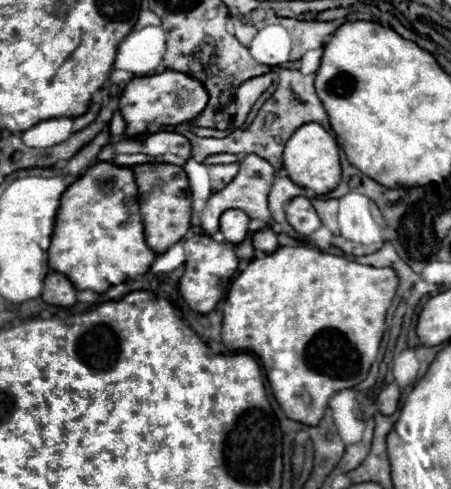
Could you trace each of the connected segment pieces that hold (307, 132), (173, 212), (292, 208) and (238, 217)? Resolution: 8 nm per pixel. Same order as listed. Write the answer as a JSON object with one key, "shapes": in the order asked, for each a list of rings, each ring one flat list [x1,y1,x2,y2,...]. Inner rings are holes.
{"shapes":[[[304,124,300,126,288,140,284,148,284,168,290,174,290,180,302,188,314,190,318,196,332,192,342,176,340,170,340,154,338,144,332,134,328,134,320,124]],[[140,164,132,168,138,184,138,200,140,212,144,218,144,234,146,244,156,252,166,252,172,244,184,238,190,228,190,212,192,212,192,194,188,186,186,172,174,164]],[[298,196,296,200,292,200,288,204,286,220,304,238,308,238,312,232,316,232,322,226,316,210,312,208,312,202,308,198,304,198,304,196]],[[226,210,220,216,220,232,224,234,226,242,240,244,246,238,246,234,248,234,248,222,250,222,250,218,244,212]]]}

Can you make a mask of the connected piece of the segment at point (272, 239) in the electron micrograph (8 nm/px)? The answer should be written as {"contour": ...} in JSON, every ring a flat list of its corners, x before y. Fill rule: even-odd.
{"contour":[[266,226,264,230,258,230,252,238,254,248,264,252,264,254,272,254,278,250,278,236,274,234,274,230,270,226]]}

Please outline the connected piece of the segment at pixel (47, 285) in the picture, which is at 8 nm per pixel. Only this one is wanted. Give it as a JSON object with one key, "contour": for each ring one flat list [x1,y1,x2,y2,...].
{"contour":[[48,272,48,276,44,278,42,300,48,304,54,304,54,306,74,306,76,288,64,274]]}

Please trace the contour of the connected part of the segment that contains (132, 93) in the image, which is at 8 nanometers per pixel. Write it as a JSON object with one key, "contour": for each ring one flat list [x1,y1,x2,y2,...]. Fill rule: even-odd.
{"contour":[[164,70,152,76,132,78,120,96,120,114,126,122,126,130,122,136,134,138,138,134,144,134,148,124,176,126,180,122,192,120,204,110,206,102,208,102,208,92,204,90,204,86,182,72]]}

